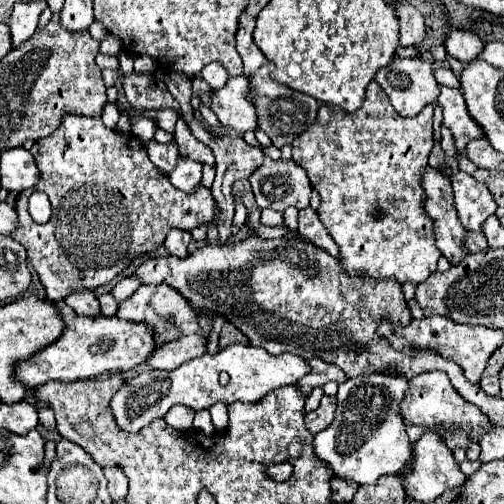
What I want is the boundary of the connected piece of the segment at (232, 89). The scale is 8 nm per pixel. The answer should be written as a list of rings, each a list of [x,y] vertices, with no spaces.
[[[246,76],[230,78],[228,84],[220,88],[212,98],[212,110],[226,128],[232,128],[240,134],[248,130],[258,130],[256,106]]]

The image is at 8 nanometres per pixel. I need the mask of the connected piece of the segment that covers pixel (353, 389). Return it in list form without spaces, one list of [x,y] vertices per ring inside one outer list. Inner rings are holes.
[[[376,372],[370,376],[348,378],[338,386],[336,418],[328,428],[318,432],[314,438],[316,456],[332,466],[334,476],[354,480],[356,484],[374,484],[382,474],[400,474],[406,468],[408,460],[412,458],[412,450],[404,418],[400,416],[400,400],[404,398],[408,388],[410,382],[406,376],[392,376],[390,372]]]

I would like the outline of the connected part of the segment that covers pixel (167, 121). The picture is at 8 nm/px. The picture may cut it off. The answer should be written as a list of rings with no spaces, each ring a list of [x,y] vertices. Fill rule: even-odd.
[[[164,108],[164,110],[154,110],[154,112],[144,112],[144,116],[150,116],[150,118],[156,118],[158,120],[158,126],[162,130],[168,130],[168,132],[174,132],[174,108]]]

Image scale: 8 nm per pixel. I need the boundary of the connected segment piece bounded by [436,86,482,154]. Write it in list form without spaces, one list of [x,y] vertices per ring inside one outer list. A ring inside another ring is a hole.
[[[440,86],[440,96],[436,102],[444,106],[444,126],[452,130],[454,146],[458,154],[464,152],[468,142],[482,138],[482,128],[478,126],[478,122],[474,122],[474,118],[470,118],[460,90]]]

